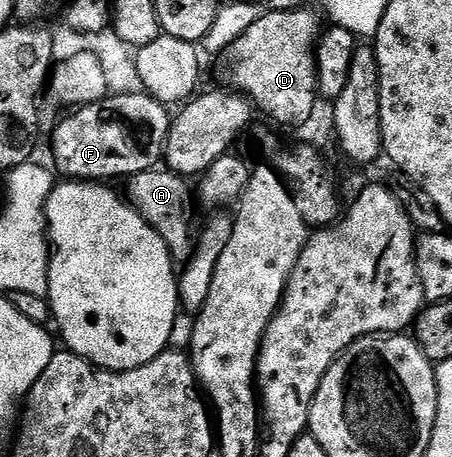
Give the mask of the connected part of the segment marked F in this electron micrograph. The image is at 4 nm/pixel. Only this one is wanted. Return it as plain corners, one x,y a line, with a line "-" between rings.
146,93
111,95
78,108
68,119
60,118
50,132
54,170
71,181
127,181
132,175
158,168
173,118
167,111
168,104

